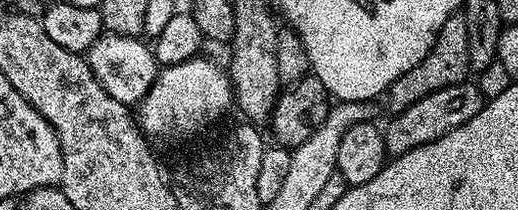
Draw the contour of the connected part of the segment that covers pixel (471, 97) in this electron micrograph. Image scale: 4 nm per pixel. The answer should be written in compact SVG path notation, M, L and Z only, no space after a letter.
M472 82L443 86L443 90L435 90L435 94L427 94L427 98L419 98L415 106L407 106L407 110L396 113L389 125L384 125L385 150L390 157L402 156L407 150L427 146L427 142L435 142L443 138L443 134L451 134L459 126L471 122L475 114L487 103L484 96Z

